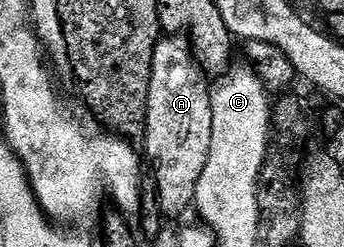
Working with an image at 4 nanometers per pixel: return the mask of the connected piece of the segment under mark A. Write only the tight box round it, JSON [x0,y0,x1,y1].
[144,36,211,215]

